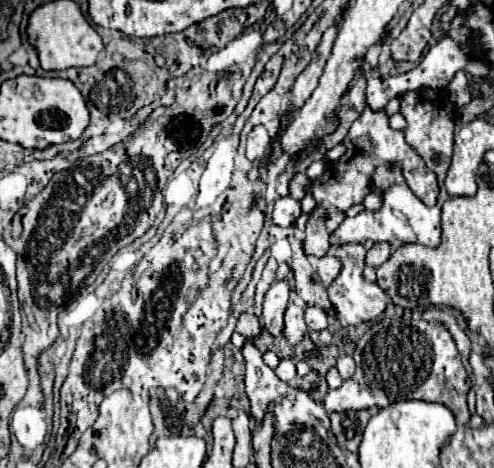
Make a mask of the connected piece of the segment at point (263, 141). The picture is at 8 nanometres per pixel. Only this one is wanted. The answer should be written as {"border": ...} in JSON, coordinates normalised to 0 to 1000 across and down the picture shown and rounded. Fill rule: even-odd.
{"border":[[[520,267],[504,288],[500,288],[500,340],[520,344],[545,323],[549,293],[532,267]]]}

